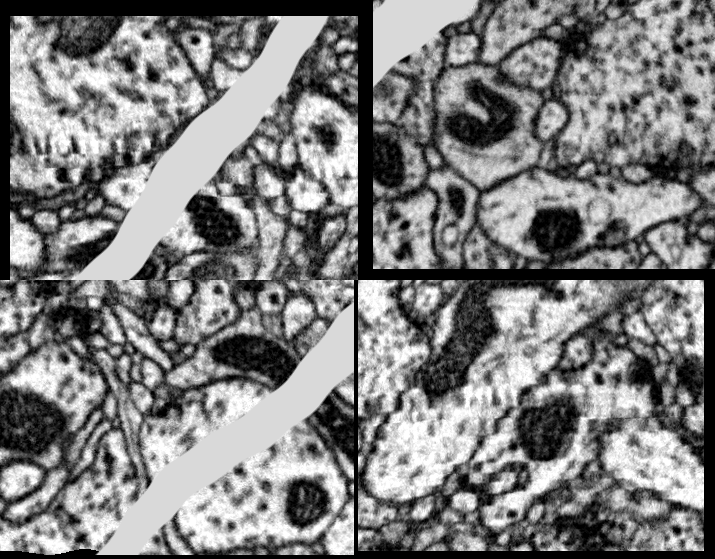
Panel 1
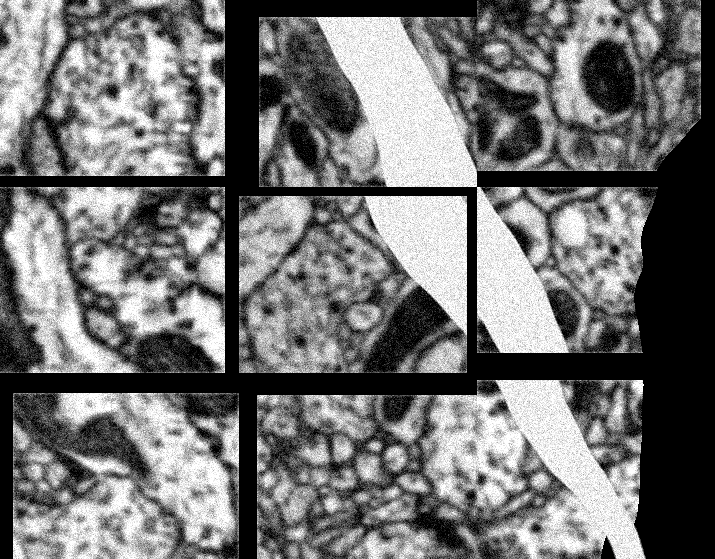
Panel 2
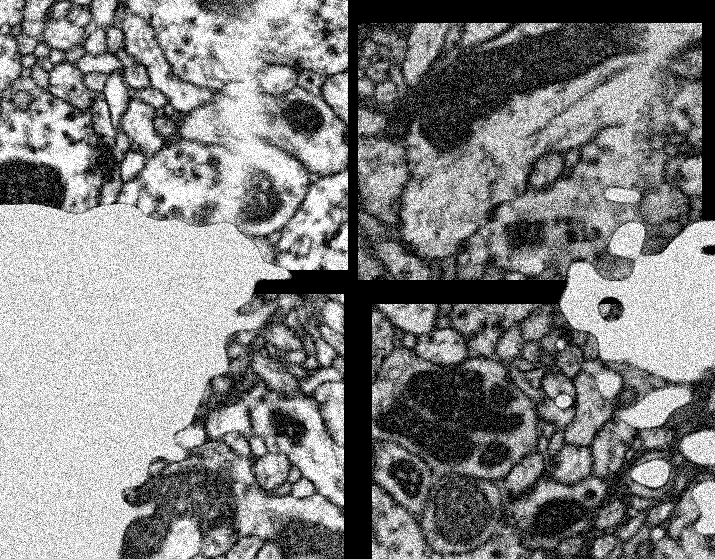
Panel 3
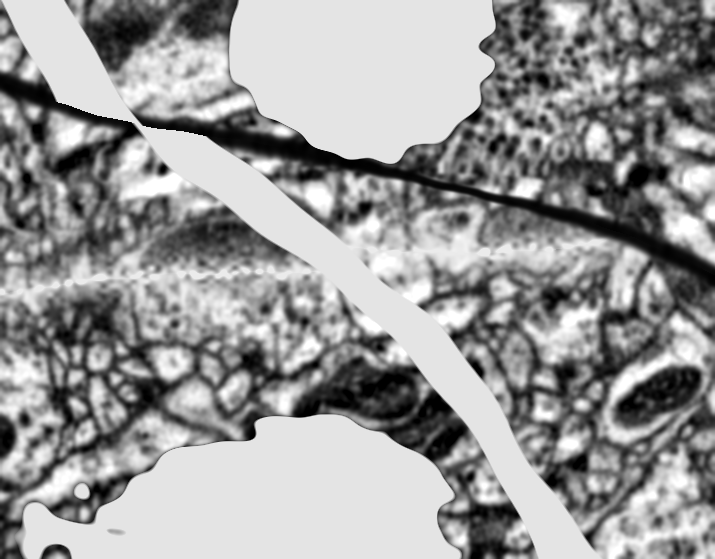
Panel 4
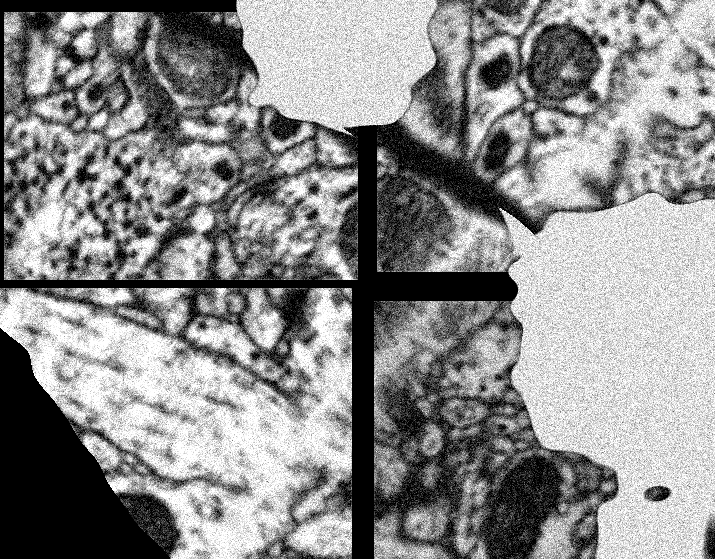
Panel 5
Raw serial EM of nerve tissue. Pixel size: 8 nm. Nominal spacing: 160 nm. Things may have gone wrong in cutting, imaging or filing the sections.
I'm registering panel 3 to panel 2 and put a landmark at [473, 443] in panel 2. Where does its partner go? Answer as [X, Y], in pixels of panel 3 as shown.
[181, 197]

